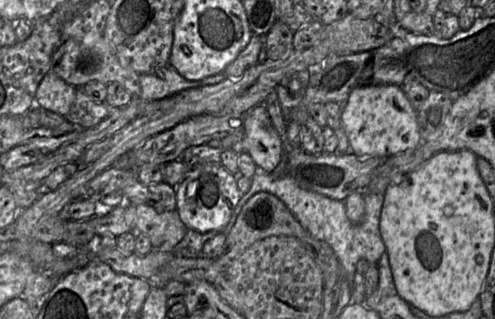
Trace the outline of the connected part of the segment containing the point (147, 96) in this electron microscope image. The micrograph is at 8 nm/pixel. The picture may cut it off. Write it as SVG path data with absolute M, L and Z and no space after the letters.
M168 64L156 74L139 75L141 90L138 98L145 101L160 100L188 89L216 85L226 78L228 77L223 73L219 73L202 80L191 81L181 76L172 65Z

